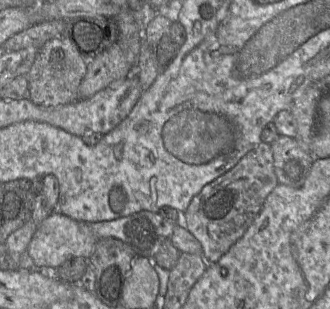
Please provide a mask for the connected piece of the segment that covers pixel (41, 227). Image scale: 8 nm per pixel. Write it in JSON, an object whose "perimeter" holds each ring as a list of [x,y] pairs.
{"perimeter":[[[54,211],[37,226],[28,246],[28,254],[35,268],[58,268],[65,261],[76,257],[89,259],[98,239],[89,229],[88,224],[89,222],[79,222]]]}

